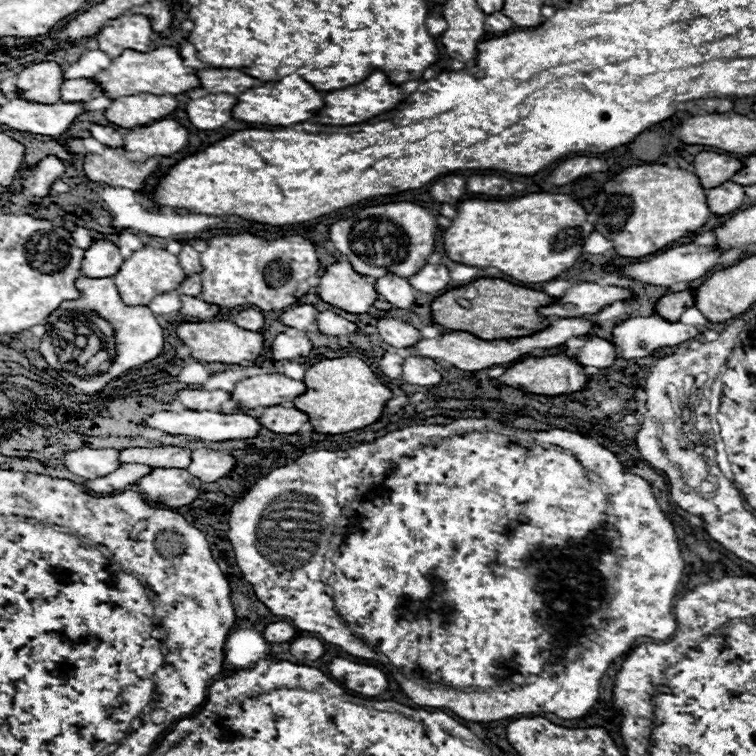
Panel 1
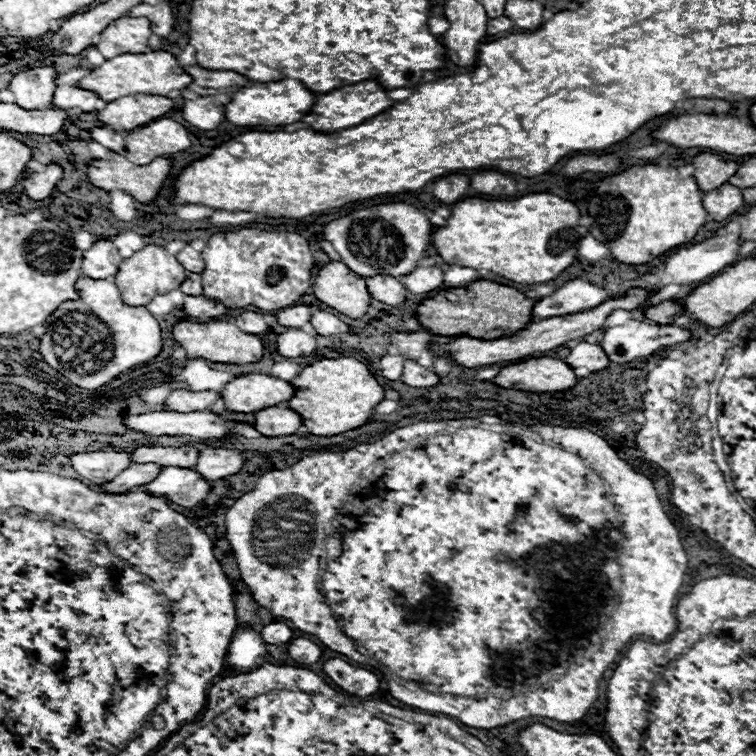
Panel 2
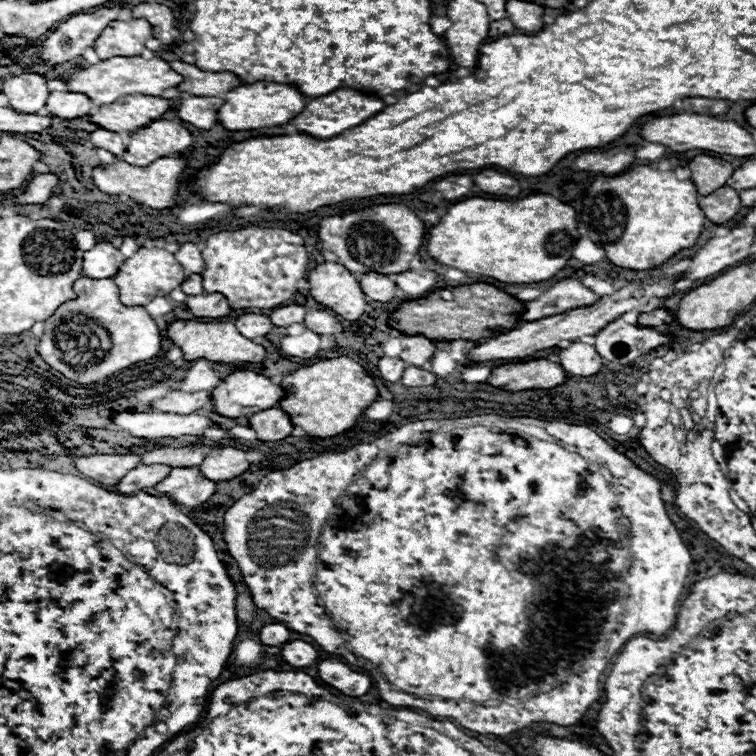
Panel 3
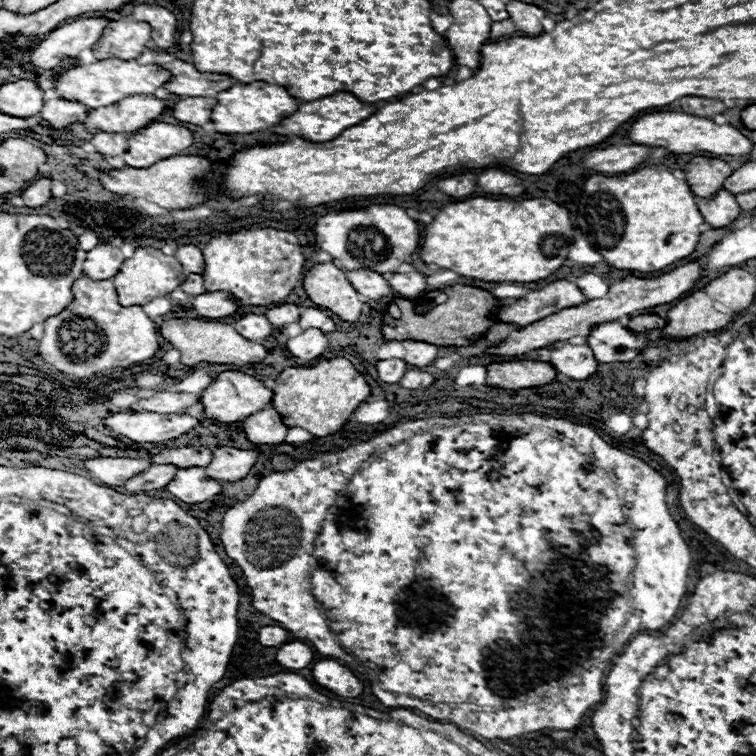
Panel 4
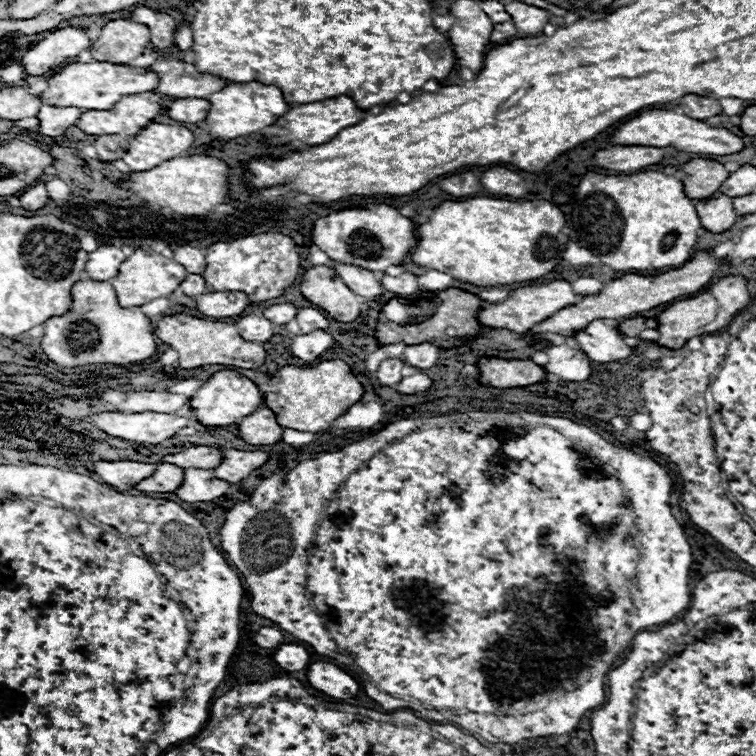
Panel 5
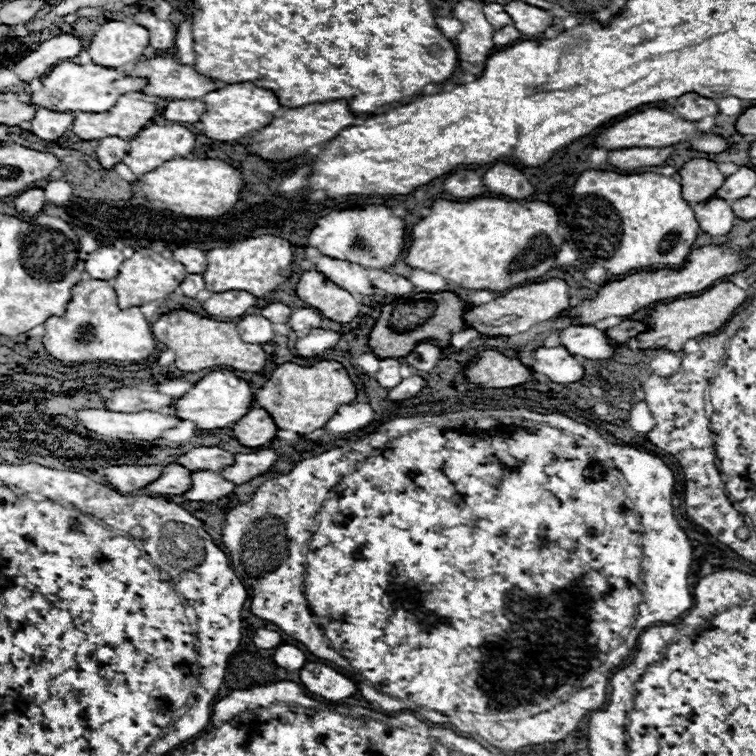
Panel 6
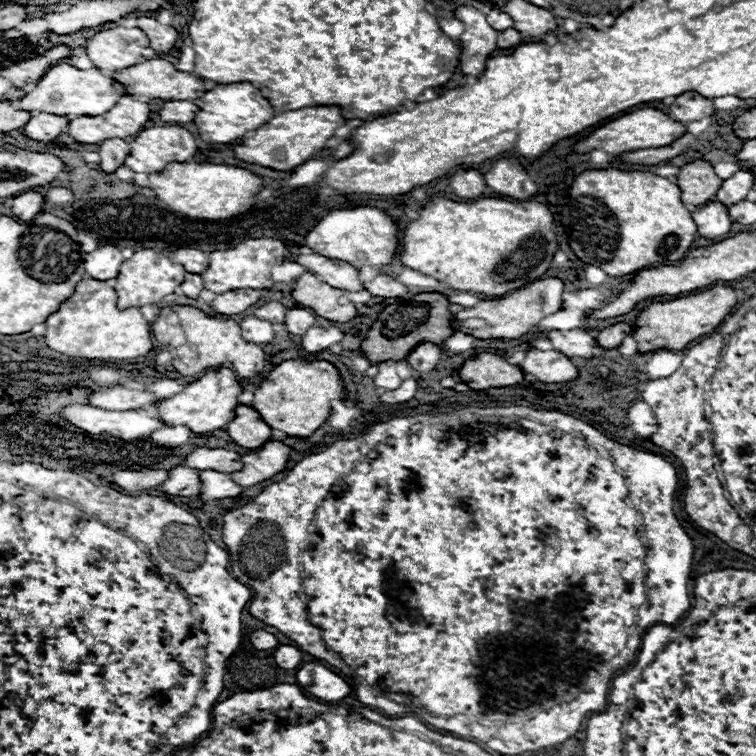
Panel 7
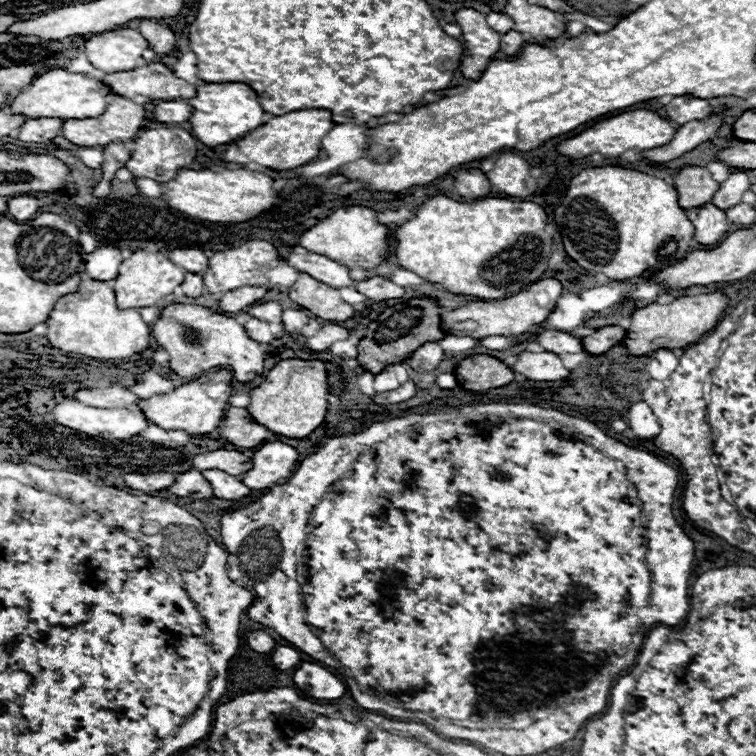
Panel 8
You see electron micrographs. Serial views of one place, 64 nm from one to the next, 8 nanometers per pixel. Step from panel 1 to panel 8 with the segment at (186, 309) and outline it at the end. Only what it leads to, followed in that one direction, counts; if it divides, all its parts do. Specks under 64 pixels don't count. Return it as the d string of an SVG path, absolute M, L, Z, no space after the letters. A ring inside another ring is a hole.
M244 286L240 290L230 290L228 294L224 294L220 298L220 308L224 312L240 312L246 306L254 304L256 300L264 298L268 290L270 290L270 286L268 288L264 288L264 286Z

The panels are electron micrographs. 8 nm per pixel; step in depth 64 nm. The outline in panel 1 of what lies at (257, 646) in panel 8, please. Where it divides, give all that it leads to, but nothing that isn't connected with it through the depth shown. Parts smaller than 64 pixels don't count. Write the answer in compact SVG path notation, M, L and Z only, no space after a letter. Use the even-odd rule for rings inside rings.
M274 622L274 624L268 624L262 632L264 640L266 642L272 642L272 644L282 644L282 642L290 642L294 638L294 628L286 622Z

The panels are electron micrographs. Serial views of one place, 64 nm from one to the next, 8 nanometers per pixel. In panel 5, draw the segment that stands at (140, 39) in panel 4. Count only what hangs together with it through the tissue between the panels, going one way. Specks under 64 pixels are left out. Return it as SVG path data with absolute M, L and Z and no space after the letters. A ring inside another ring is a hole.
M110 20L100 28L98 38L90 46L90 52L96 62L130 64L136 56L144 54L148 44L148 26L130 20Z

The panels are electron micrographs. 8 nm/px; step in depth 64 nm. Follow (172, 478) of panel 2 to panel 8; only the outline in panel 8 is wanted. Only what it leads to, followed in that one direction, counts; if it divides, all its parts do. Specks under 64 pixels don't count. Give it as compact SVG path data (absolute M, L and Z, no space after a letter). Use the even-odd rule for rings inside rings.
M204 470L202 474L212 484L212 490L214 490L216 498L238 500L238 498L244 498L252 492L244 482L240 482L232 474L226 474L226 472L220 472L220 470Z

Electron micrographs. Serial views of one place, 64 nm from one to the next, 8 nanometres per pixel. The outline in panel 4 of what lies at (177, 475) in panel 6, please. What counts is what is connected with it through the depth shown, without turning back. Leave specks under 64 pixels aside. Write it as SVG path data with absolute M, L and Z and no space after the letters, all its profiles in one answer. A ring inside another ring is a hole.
M152 464L144 474L130 478L124 486L128 494L148 492L148 490L164 490L172 478L176 478L176 466L170 464Z

